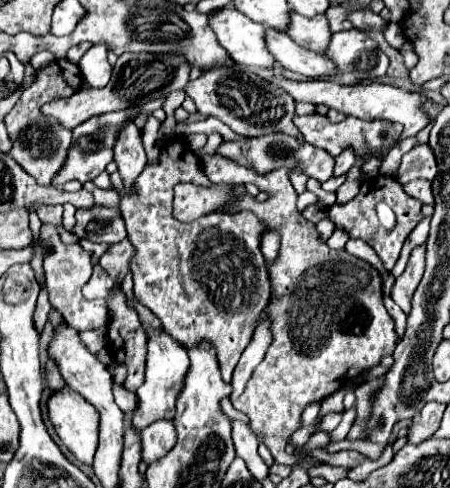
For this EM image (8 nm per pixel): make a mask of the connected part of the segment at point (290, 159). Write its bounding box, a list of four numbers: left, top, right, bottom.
[217,134,333,182]

